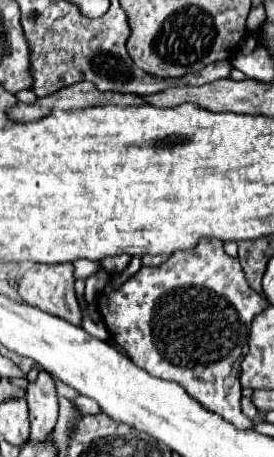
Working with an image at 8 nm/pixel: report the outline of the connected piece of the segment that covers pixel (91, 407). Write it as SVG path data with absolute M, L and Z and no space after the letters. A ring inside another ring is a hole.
M78 394L78 396L72 400L72 403L74 404L74 408L84 416L100 412L100 407L95 400L81 394Z

